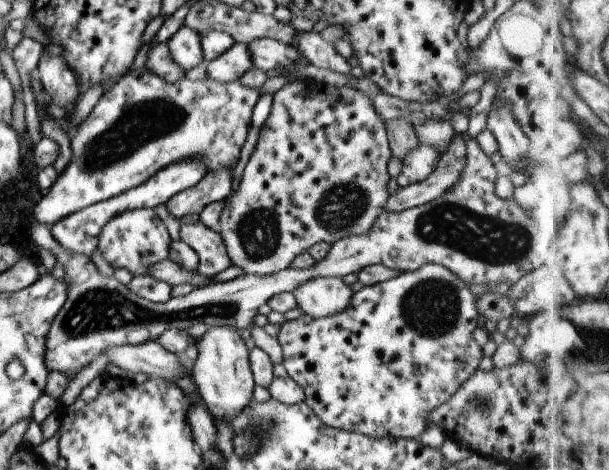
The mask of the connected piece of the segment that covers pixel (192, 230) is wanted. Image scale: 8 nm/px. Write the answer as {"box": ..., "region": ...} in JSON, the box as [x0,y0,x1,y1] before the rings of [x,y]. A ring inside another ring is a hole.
{"box":[180,220,231,277],"region":[[[200,220],[195,224],[180,226],[181,241],[188,244],[199,257],[197,272],[214,277],[231,265],[222,236]]]}

